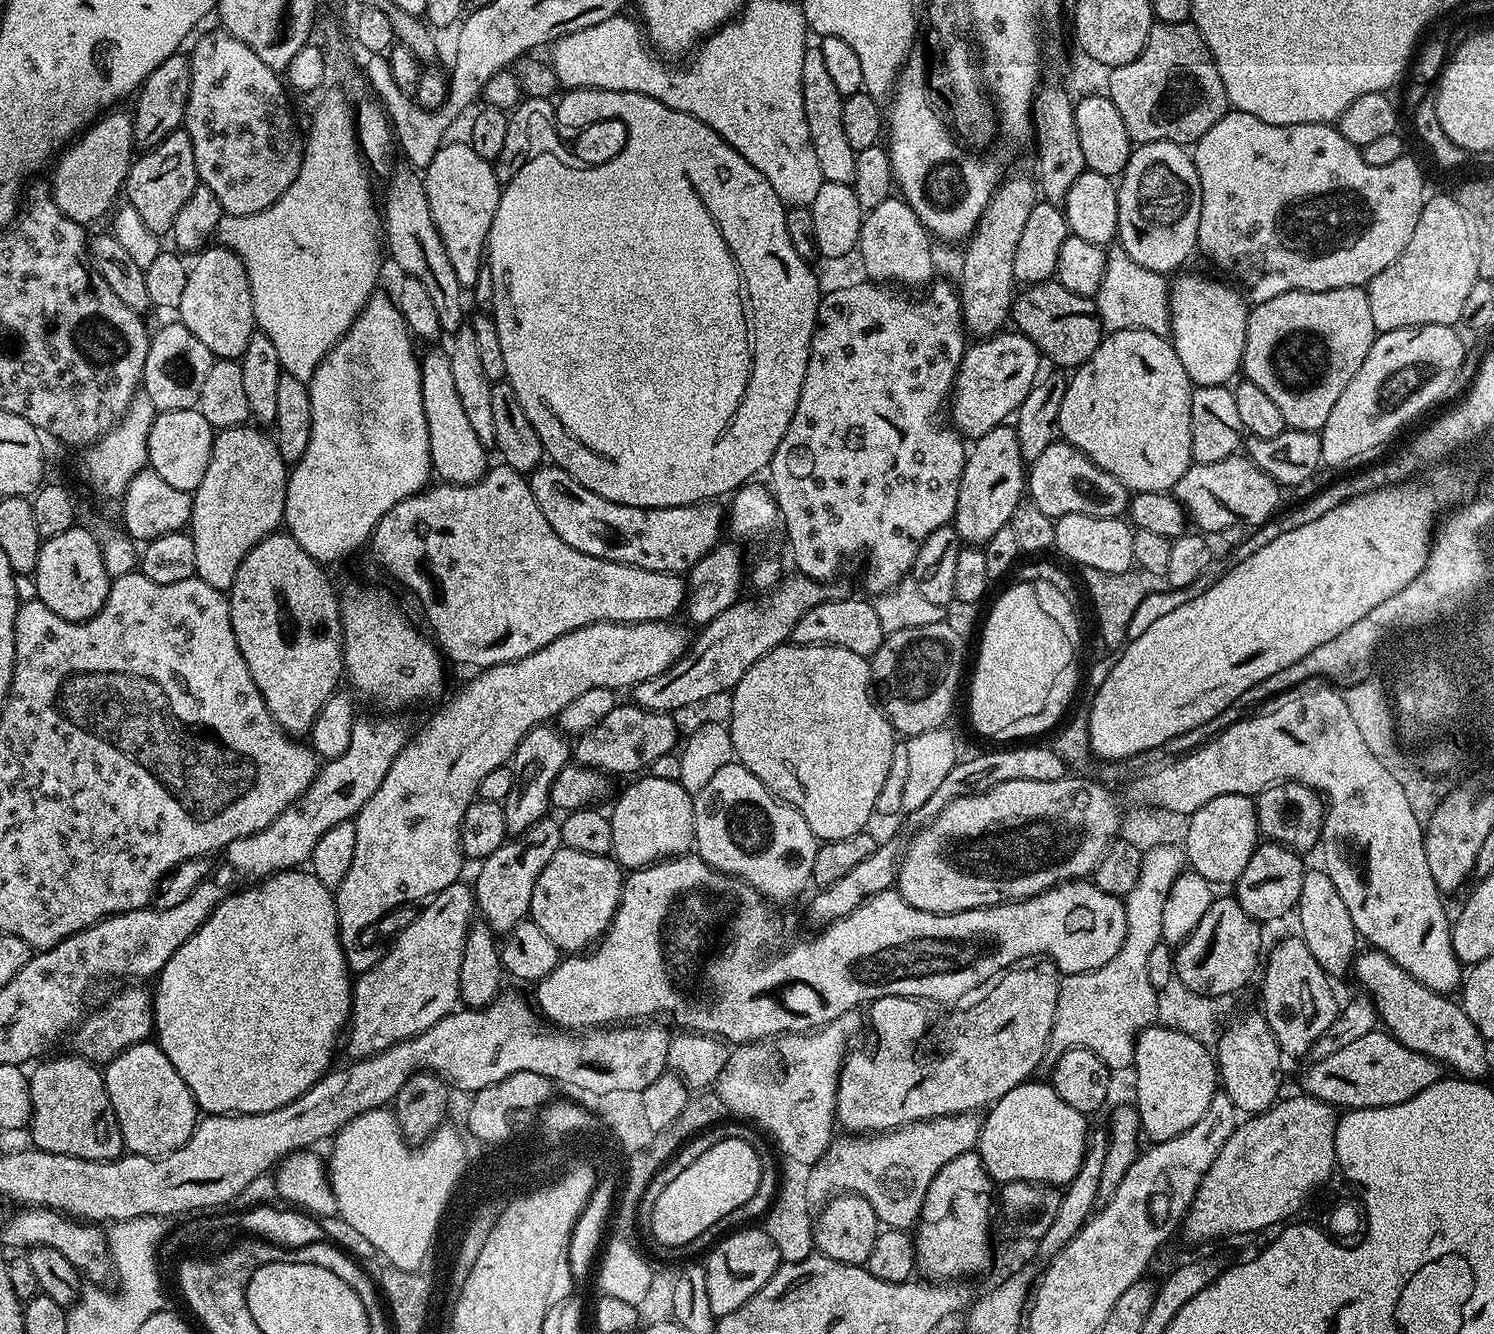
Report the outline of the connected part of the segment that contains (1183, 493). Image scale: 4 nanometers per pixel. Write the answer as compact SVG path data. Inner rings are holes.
M1244 454L1222 458L1222 462L1192 464L1186 474L1178 478L1174 489L1175 498L1184 508L1187 519L1191 523L1193 520L1204 534L1235 524L1263 526L1269 523L1280 504L1280 492L1281 485Z

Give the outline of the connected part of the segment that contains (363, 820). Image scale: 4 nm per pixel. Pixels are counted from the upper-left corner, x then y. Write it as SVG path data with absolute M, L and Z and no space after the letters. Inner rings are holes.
M607 620L570 630L570 634L554 638L550 646L542 646L542 650L534 650L534 654L526 654L526 658L477 671L473 675L476 677L428 726L409 739L398 758L394 758L390 770L386 770L382 786L374 790L374 794L354 817L354 862L350 862L346 878L334 889L340 944L345 953L350 954L351 963L359 966L373 963L374 955L370 949L356 948L360 944L360 935L371 924L378 923L387 912L403 904L412 904L415 900L427 901L461 879L460 871L466 865L462 851L462 825L466 810L477 799L482 778L486 778L490 770L498 770L511 761L518 742L526 738L530 729L547 725L551 716L552 719L559 717L562 709L570 706L570 702L574 702L581 694L586 694L586 690L632 690L637 684L658 678L658 674L662 674L686 651L689 643L690 636L676 622L659 620L615 624Z

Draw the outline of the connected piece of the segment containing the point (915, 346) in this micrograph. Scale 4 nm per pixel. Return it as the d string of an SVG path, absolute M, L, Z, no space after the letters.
M884 282L863 283L848 284L845 288L825 291L821 295L802 394L798 398L798 410L794 410L794 418L790 418L786 434L782 434L782 442L778 442L778 450L774 450L772 455L770 491L776 500L782 524L784 520L784 528L788 531L788 544L792 547L792 560L796 563L795 571L799 575L821 582L835 581L844 563L854 559L859 552L864 552L864 584L873 594L881 594L892 590L911 573L912 563L914 558L918 558L922 542L926 542L934 530L949 527L956 515L958 486L962 482L966 459L966 440L946 420L944 425L940 411L943 408L945 411L954 392L956 375L966 347L966 329L960 313L960 293L953 285L951 288L948 284L933 283L927 289L929 292L919 300L916 296L896 296L897 289Z

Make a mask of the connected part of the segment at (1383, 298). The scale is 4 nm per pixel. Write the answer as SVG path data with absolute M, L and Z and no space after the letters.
M1429 195L1424 201L1424 209L1418 218L1418 226L1414 226L1414 235L1411 236L1410 242L1406 242L1406 250L1402 250L1402 254L1393 264L1386 266L1386 270L1382 270L1382 274L1375 276L1366 285L1368 301L1370 302L1370 318L1374 318L1374 326L1376 327L1377 333L1398 330L1399 328L1421 328L1423 324L1455 325L1462 314L1462 305L1465 304L1466 298L1470 295L1470 286L1474 286L1476 279L1478 279L1476 275L1476 244L1472 240L1472 231L1468 225L1468 216L1461 210L1460 203L1456 201L1455 195Z

